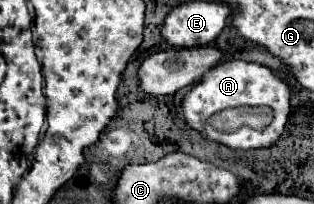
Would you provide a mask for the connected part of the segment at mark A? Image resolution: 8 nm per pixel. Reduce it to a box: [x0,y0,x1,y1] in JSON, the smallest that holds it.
[182,61,290,151]

